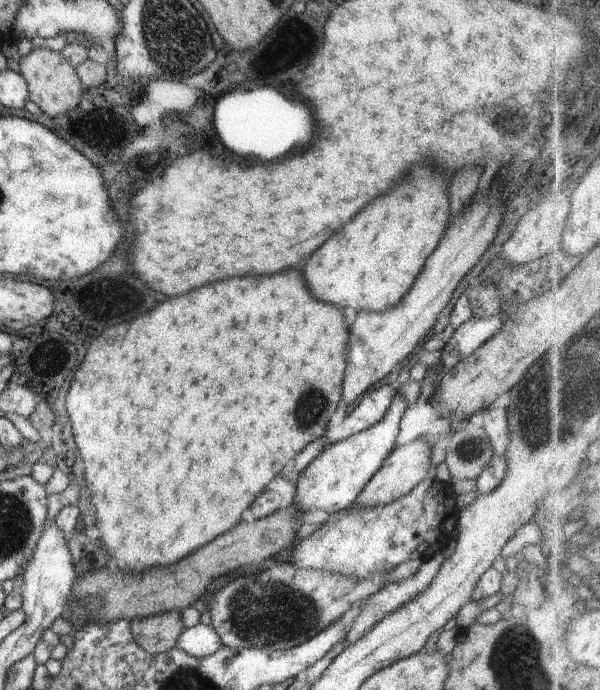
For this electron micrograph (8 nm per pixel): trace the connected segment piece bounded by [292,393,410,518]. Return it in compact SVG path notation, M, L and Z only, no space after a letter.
M396 393L389 411L380 422L365 431L350 435L347 439L330 444L301 470L292 502L301 517L307 518L315 510L324 510L331 515L353 504L357 494L392 452L397 441L400 418L409 405L402 394Z

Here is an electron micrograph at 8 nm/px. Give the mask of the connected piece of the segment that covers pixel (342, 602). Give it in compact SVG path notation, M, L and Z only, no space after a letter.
M277 563L267 570L238 576L220 588L209 602L211 625L228 648L285 651L320 634L358 600L378 592L388 584L388 574L353 577Z

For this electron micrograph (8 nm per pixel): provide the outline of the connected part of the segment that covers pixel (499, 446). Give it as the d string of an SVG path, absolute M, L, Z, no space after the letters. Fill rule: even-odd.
M504 400L483 413L483 427L496 454L506 454L509 443L509 414Z

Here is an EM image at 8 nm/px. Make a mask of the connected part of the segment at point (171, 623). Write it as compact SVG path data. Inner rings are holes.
M166 611L162 614L129 622L134 640L146 652L161 653L176 647L177 638L184 632L181 611Z

